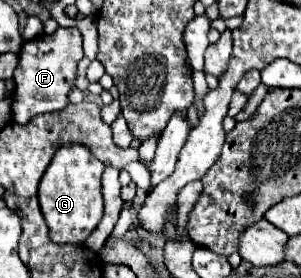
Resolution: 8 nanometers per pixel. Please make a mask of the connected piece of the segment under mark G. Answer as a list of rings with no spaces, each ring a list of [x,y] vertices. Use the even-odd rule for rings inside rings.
[[[66,144],[56,150],[50,166],[46,168],[40,186],[38,200],[42,216],[48,224],[48,236],[56,244],[84,244],[104,214],[102,202],[102,178],[104,164],[90,154],[82,144]]]

